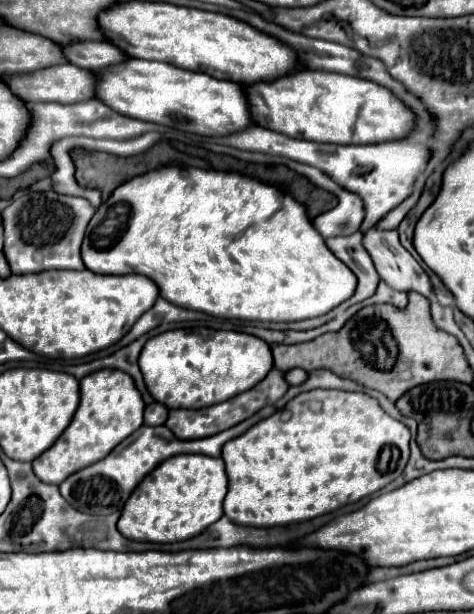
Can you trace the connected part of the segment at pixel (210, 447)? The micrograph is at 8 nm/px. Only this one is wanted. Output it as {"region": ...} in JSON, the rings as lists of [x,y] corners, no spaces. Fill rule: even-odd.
{"region":[[[254,417],[246,419],[244,423],[238,423],[236,427],[230,427],[228,431],[222,431],[218,435],[212,437],[204,437],[204,439],[194,439],[194,441],[182,441],[176,439],[172,435],[172,431],[168,431],[164,425],[162,427],[150,427],[150,425],[142,425],[138,431],[134,431],[130,437],[126,437],[118,447],[112,449],[112,453],[108,457],[104,457],[102,461],[70,475],[64,483],[60,483],[60,493],[62,497],[78,511],[82,513],[90,513],[90,515],[110,515],[114,511],[122,511],[124,503],[128,501],[130,493],[134,491],[134,487],[154,469],[158,467],[164,459],[172,457],[172,455],[180,455],[180,453],[204,453],[210,457],[220,457],[222,445],[228,439],[234,439],[238,435],[242,435],[244,431],[248,431],[254,425]]]}

